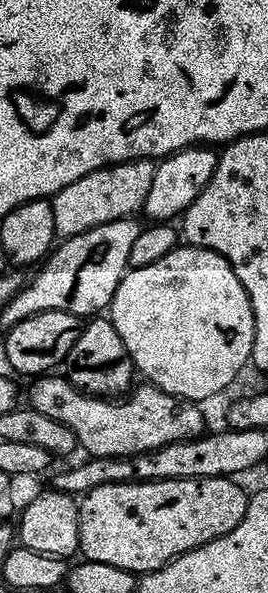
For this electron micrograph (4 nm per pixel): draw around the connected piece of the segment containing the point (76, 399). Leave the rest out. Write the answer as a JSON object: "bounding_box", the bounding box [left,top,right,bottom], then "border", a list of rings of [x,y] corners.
{"bounding_box":[29,376,207,458],"border":[[[38,376],[31,381],[34,383],[30,386],[29,409],[44,412],[44,416],[52,416],[52,420],[60,420],[60,424],[72,428],[72,432],[76,432],[79,447],[83,451],[86,449],[85,453],[91,458],[131,458],[137,454],[151,454],[153,450],[159,450],[173,442],[189,442],[207,429],[206,418],[197,401],[177,398],[156,386],[135,385],[121,400],[111,400],[106,396],[85,394],[83,390],[71,386],[65,376],[50,377],[54,376]]]}

